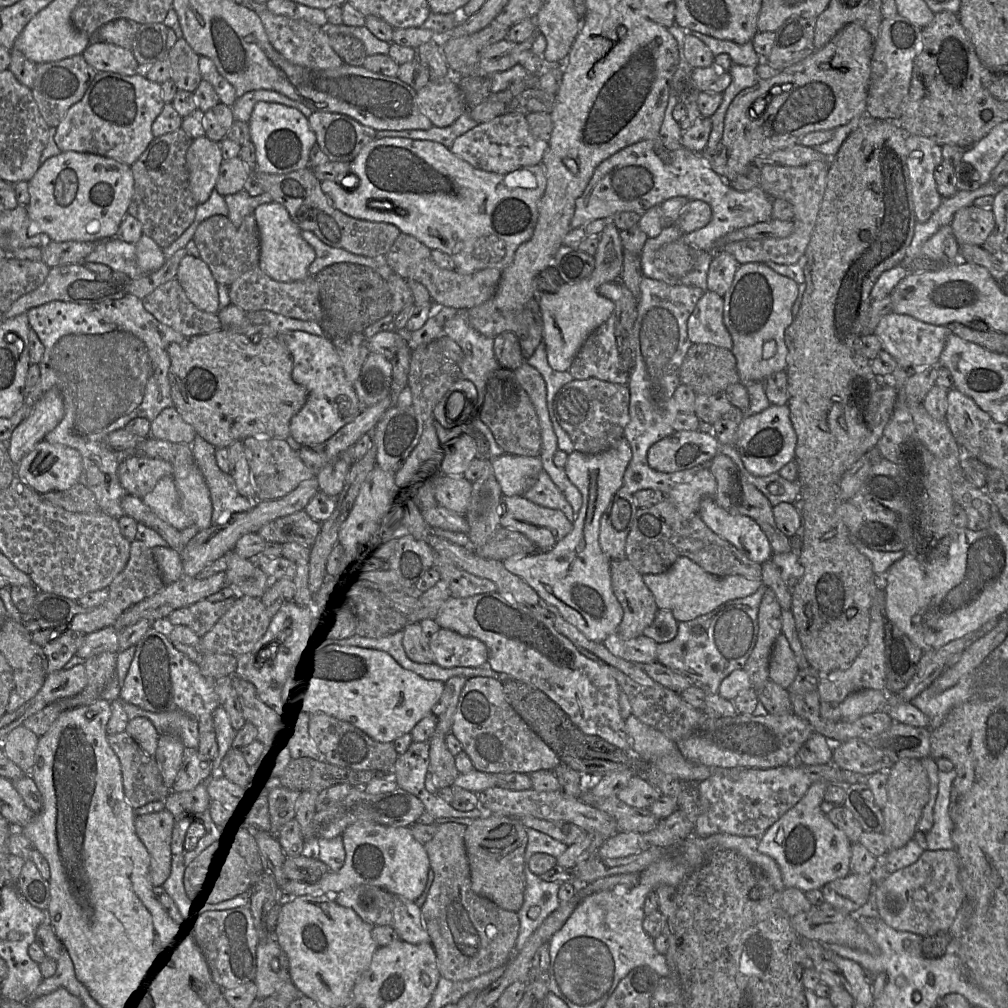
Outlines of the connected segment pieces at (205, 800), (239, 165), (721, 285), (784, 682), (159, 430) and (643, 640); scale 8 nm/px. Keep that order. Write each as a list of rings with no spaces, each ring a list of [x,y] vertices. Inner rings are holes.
[[[204,782],[189,791],[177,792],[171,789],[165,798],[165,805],[173,816],[178,817],[186,813],[201,813],[209,808],[210,801],[210,795]]]
[[[239,156],[223,161],[219,170],[215,191],[222,196],[235,194],[244,189],[251,176],[251,168]]]
[[[714,252],[709,266],[706,289],[724,297],[740,263],[727,252]]]
[[[782,633],[776,639],[769,663],[769,676],[772,681],[788,690],[798,671],[797,660],[786,636]]]
[[[171,406],[165,408],[151,421],[151,437],[191,445],[197,437],[197,432],[184,420],[178,410]]]
[[[615,632],[610,634],[602,644],[614,656],[636,663],[640,666],[657,662],[658,643],[644,635],[624,640]]]

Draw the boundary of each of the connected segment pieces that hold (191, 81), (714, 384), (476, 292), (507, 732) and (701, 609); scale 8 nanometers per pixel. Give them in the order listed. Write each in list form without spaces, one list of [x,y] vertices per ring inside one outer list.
[[[178,38],[174,46],[168,50],[171,78],[178,89],[194,92],[199,86],[202,80],[199,58],[184,38]]]
[[[692,344],[681,367],[680,382],[697,395],[724,393],[730,385],[741,383],[732,352],[706,344]]]
[[[400,233],[387,254],[386,260],[394,274],[405,280],[414,280],[423,284],[437,307],[469,309],[491,300],[501,277],[496,268],[486,268],[472,274],[461,274],[456,270],[440,268],[432,259],[431,250],[415,237]]]
[[[473,677],[463,687],[452,718],[451,734],[461,743],[474,770],[488,774],[553,771],[561,764],[558,755],[521,719],[508,702],[501,682]]]
[[[679,557],[663,573],[644,574],[643,581],[652,592],[657,607],[670,611],[678,622],[693,620],[727,601],[745,598],[755,593],[763,584],[761,579],[748,579],[742,575],[718,577],[709,574],[687,557]]]

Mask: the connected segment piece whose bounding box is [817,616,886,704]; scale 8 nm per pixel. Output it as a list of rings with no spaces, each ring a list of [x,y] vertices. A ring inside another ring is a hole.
[[[886,616],[871,620],[867,644],[847,669],[836,670],[827,676],[820,676],[817,687],[820,701],[841,704],[849,695],[860,690],[875,689],[885,691],[885,622]]]

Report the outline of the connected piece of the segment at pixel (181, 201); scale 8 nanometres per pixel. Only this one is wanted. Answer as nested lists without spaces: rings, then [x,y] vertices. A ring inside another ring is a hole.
[[[182,127],[155,137],[140,157],[130,165],[134,191],[128,214],[141,222],[143,234],[161,248],[170,246],[195,219],[198,204],[191,191],[186,162],[186,154],[193,140]]]

